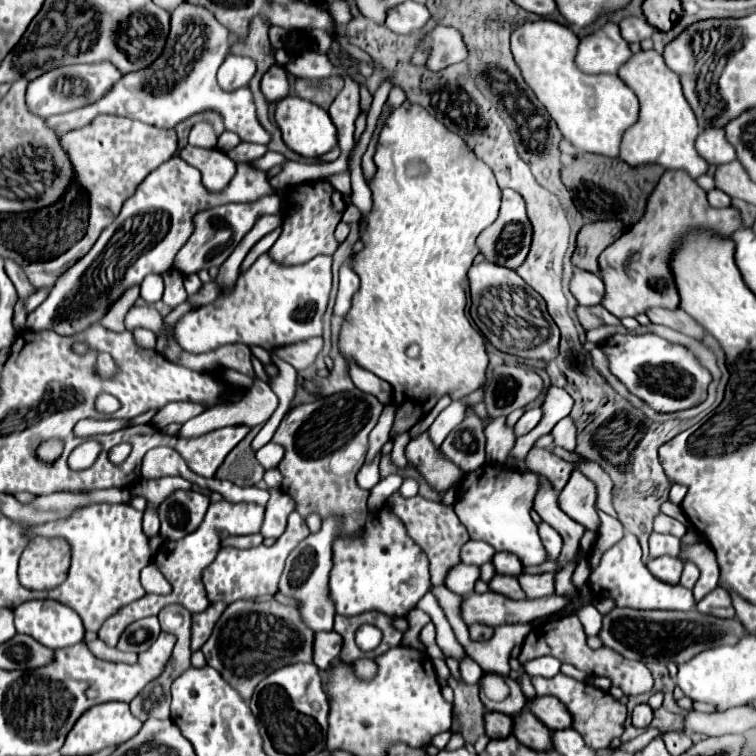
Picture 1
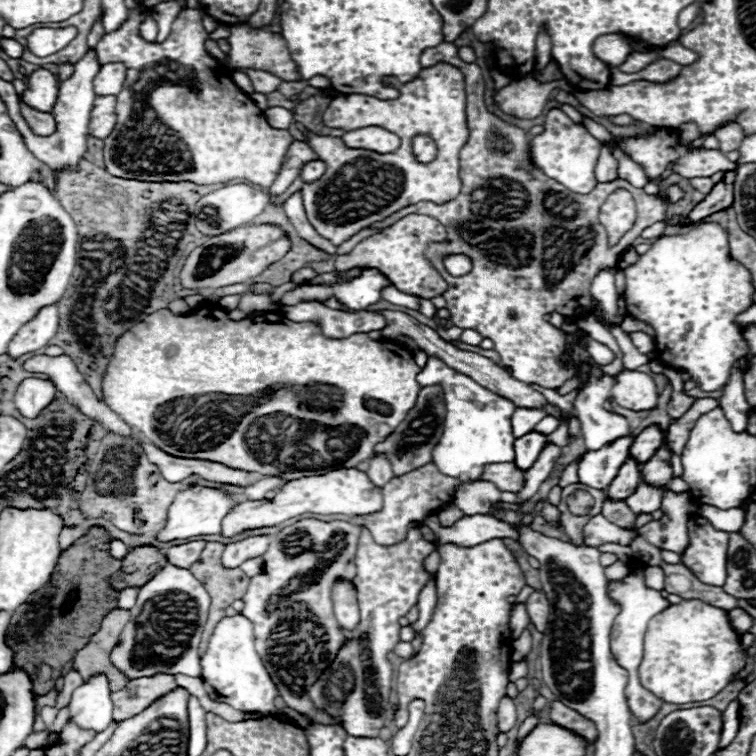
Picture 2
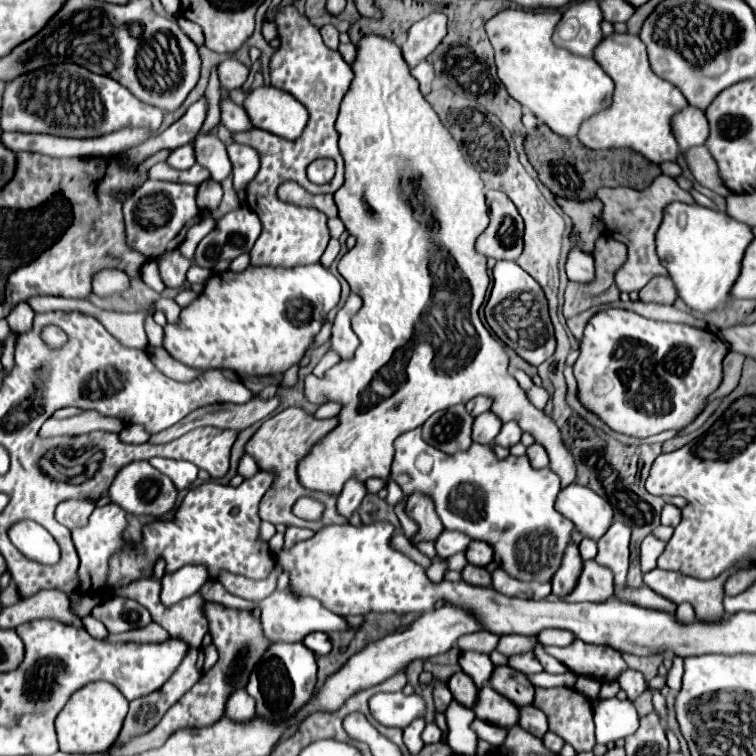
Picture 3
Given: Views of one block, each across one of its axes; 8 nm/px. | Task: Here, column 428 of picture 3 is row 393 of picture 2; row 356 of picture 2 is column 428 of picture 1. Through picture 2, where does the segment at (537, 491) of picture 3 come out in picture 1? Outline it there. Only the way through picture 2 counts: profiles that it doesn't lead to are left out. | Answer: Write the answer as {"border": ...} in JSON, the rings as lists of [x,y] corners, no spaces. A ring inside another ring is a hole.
{"border":[[[452,402],[448,408],[444,408],[434,424],[428,428],[428,436],[439,448],[448,434],[464,419],[464,404],[462,402]]]}

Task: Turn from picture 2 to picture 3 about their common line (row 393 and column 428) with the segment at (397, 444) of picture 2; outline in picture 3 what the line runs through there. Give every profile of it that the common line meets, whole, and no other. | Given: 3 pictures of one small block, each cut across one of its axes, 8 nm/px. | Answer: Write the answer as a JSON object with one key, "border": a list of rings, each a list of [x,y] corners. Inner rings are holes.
{"border":[[[456,404],[448,410],[432,414],[422,426],[422,436],[430,446],[446,454],[456,454],[472,446],[472,424],[474,418],[466,412],[466,406]]]}

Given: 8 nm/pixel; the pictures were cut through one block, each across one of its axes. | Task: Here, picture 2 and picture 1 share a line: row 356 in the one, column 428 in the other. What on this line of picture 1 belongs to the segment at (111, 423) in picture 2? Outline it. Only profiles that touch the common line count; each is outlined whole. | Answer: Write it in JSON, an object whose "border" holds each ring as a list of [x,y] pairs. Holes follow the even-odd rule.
{"border":[[[436,26],[416,44],[416,48],[428,52],[426,68],[432,68],[432,72],[448,68],[450,64],[458,64],[466,60],[468,54],[460,32],[446,26]]]}

